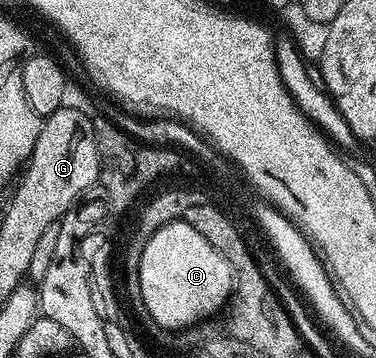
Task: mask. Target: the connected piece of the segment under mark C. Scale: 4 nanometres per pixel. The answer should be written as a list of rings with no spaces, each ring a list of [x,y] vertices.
[[[179,218],[147,238],[147,245],[143,248],[139,262],[139,284],[144,306],[159,326],[185,330],[207,318],[217,317],[227,307],[234,290],[234,276],[232,266],[226,261],[224,254],[220,254],[220,250],[216,250],[216,246],[208,243],[198,231],[192,230],[185,218]]]

